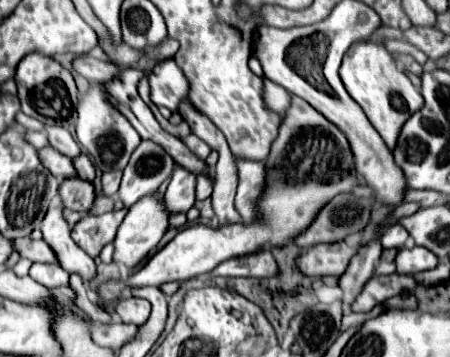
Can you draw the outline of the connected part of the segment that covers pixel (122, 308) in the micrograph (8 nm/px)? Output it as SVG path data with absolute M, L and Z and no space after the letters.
M134 296L122 298L116 304L116 312L118 312L118 316L122 318L124 324L142 326L150 316L150 302L142 300L142 298L134 298Z

